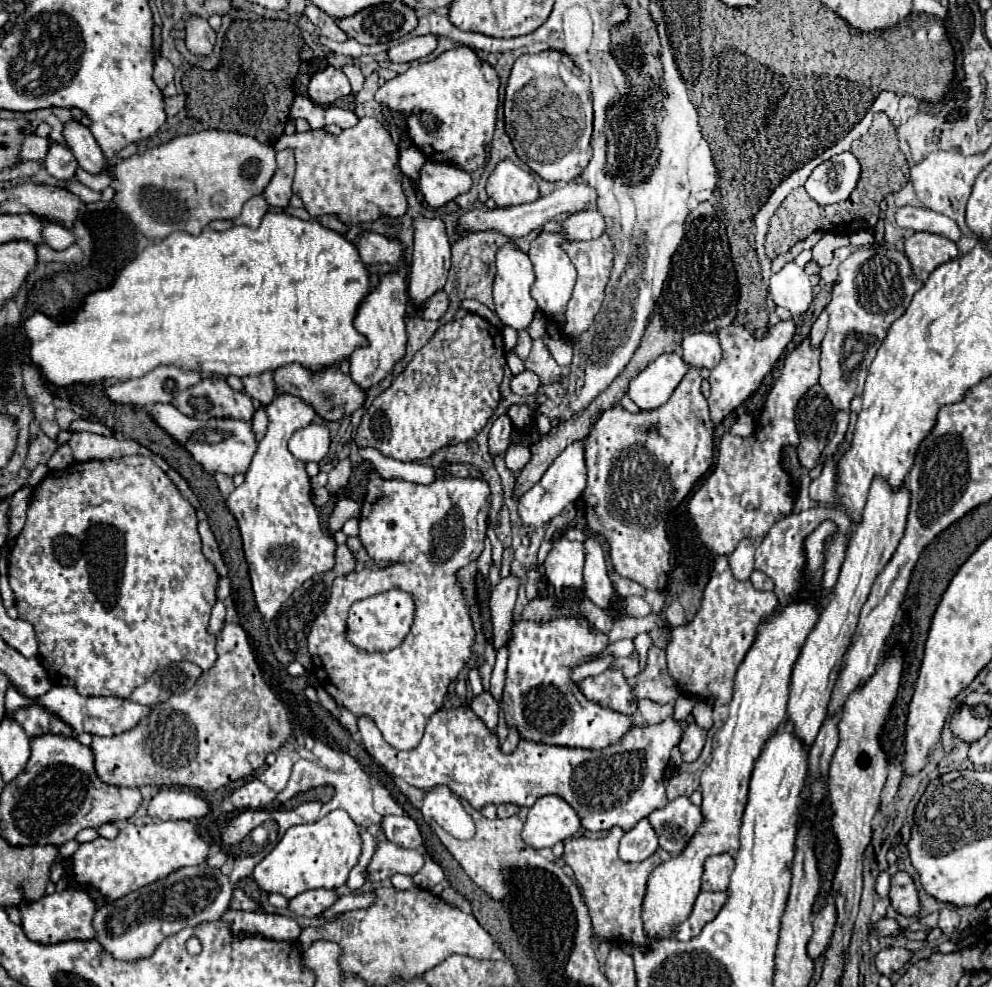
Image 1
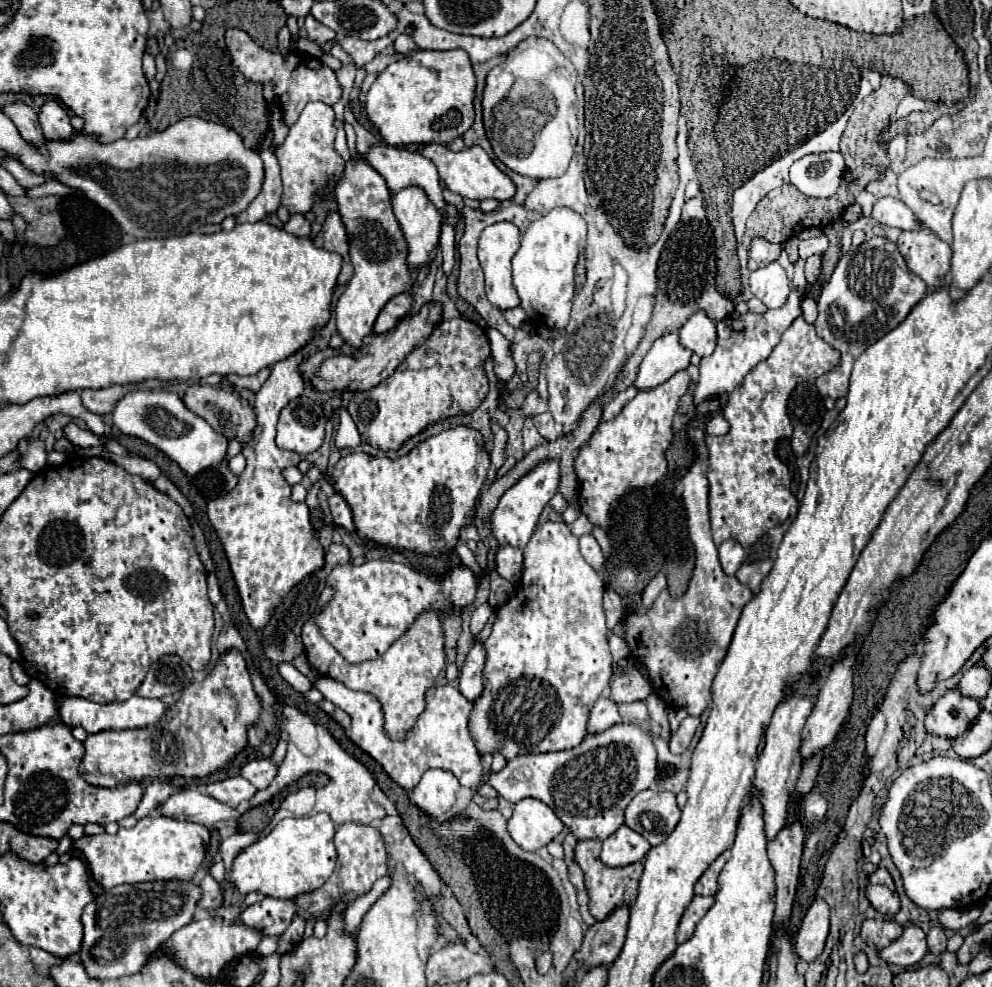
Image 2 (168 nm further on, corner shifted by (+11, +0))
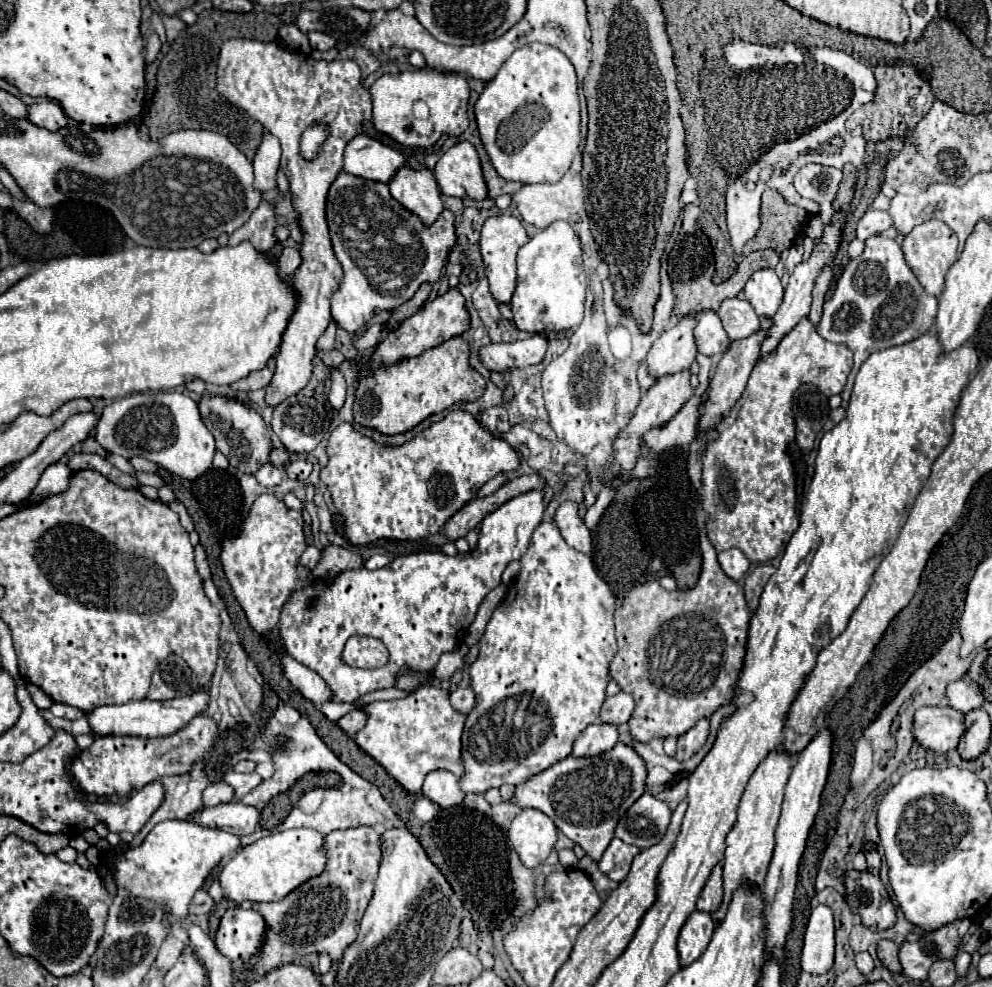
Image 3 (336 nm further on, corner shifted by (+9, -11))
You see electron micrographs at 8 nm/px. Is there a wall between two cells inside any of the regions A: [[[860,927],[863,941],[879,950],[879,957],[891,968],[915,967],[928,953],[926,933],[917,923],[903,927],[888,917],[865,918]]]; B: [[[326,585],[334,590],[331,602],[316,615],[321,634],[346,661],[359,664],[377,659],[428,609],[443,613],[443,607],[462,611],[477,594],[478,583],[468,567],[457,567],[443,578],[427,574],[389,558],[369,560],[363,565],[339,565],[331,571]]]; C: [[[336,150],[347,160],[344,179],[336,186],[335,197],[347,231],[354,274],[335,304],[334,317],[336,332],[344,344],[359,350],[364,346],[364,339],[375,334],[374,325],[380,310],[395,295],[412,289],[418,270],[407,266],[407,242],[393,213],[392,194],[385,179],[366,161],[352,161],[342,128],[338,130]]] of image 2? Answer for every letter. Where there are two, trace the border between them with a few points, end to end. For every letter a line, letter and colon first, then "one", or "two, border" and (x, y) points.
A: two, border (904, 927), (894, 940), (879, 950)
B: one
C: one

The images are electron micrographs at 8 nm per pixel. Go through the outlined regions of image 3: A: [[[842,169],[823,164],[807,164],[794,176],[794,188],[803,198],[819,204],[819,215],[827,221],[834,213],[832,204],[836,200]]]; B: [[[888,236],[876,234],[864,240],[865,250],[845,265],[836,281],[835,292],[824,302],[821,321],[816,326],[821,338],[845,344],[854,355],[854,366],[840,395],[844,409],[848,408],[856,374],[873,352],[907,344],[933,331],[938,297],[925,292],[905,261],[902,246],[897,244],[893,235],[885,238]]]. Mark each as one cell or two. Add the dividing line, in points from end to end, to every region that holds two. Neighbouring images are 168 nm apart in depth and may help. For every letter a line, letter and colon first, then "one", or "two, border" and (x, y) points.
A: one
B: one

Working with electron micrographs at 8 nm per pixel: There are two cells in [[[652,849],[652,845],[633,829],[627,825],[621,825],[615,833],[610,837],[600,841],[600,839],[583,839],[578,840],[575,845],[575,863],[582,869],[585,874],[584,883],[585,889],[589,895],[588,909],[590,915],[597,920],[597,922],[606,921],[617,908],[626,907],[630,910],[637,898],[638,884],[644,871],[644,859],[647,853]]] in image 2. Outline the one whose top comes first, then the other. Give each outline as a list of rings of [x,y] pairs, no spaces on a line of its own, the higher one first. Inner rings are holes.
[[[624,824],[603,840],[600,857],[608,867],[625,867],[636,861],[644,861],[651,849],[652,845],[643,835]]]
[[[600,839],[578,840],[575,845],[575,863],[585,874],[585,889],[589,895],[588,909],[597,922],[606,921],[617,908],[630,910],[637,898],[638,884],[644,871],[644,862],[636,861],[625,867],[608,867],[601,861],[602,842]]]

